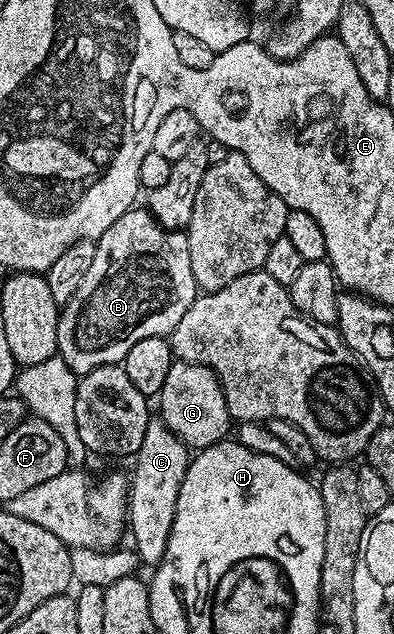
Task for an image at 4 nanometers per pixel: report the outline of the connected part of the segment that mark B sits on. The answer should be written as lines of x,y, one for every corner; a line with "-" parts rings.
148,208
129,209
95,242
95,259
83,277
75,295
71,295
57,318
57,353
71,367
71,371
84,375
95,367
124,362
127,351
139,339
168,338
174,327
187,315
187,307
199,295
195,276
191,271
191,254
185,231
170,229
161,224

